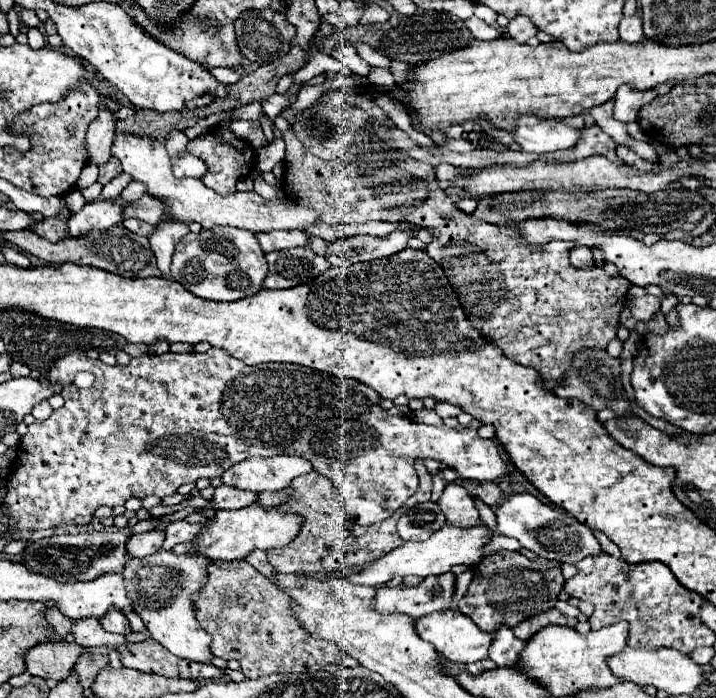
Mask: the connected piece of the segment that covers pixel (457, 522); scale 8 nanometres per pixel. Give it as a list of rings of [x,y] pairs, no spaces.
[[[454,482],[446,484],[446,490],[444,490],[438,506],[442,508],[442,512],[446,516],[446,524],[450,524],[450,526],[458,526],[464,530],[482,526],[474,500],[470,498],[468,490],[460,484],[454,484]]]

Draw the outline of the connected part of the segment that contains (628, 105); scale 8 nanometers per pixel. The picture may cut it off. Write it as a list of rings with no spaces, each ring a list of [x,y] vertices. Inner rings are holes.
[[[620,86],[614,96],[614,118],[626,124],[636,122],[640,108],[650,100],[654,100],[654,96],[656,96],[654,90],[638,92],[638,90],[630,90],[628,86]]]

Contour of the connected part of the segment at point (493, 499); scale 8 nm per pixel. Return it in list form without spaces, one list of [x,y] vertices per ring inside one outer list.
[[[482,484],[478,486],[478,496],[484,498],[484,502],[490,502],[488,506],[494,506],[502,498],[502,490],[498,484]]]

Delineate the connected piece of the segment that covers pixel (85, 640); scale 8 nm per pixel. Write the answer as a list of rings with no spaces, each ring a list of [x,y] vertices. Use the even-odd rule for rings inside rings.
[[[84,618],[78,620],[72,628],[74,640],[80,646],[110,646],[110,648],[122,648],[128,646],[128,640],[118,634],[106,632],[96,618]]]

